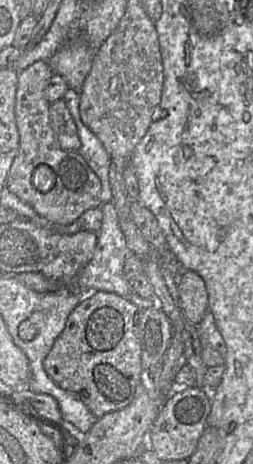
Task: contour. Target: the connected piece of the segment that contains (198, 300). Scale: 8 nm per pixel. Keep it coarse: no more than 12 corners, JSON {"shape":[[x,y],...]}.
{"shape":[[182,271],[178,295],[184,318],[197,326],[208,310],[203,278]]}

